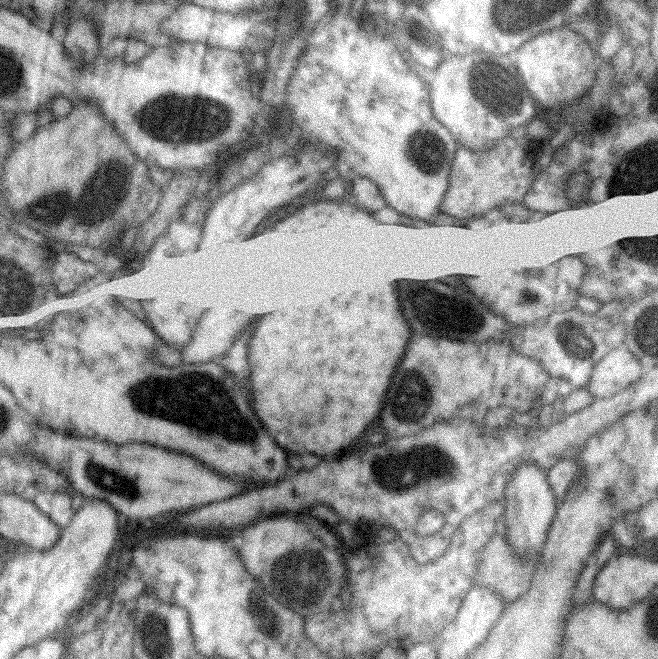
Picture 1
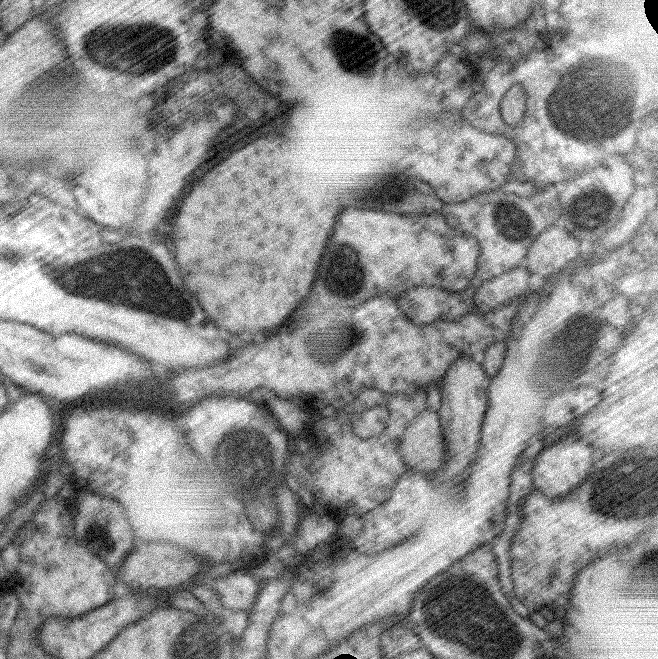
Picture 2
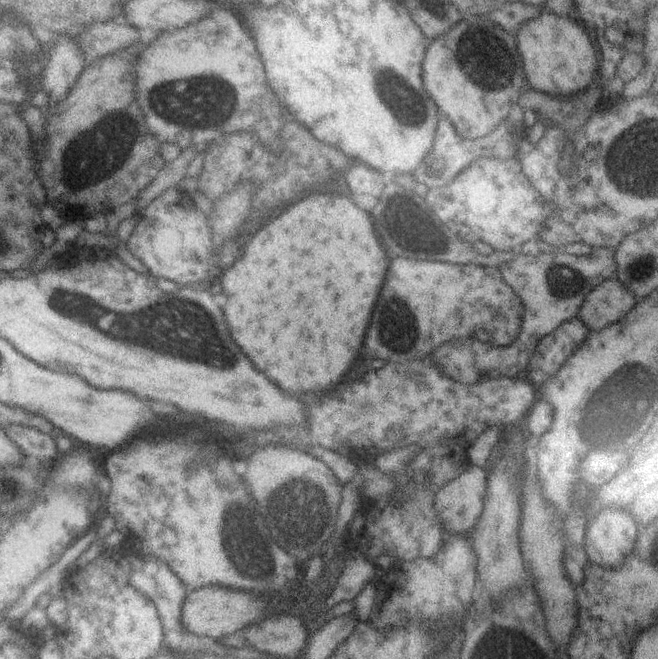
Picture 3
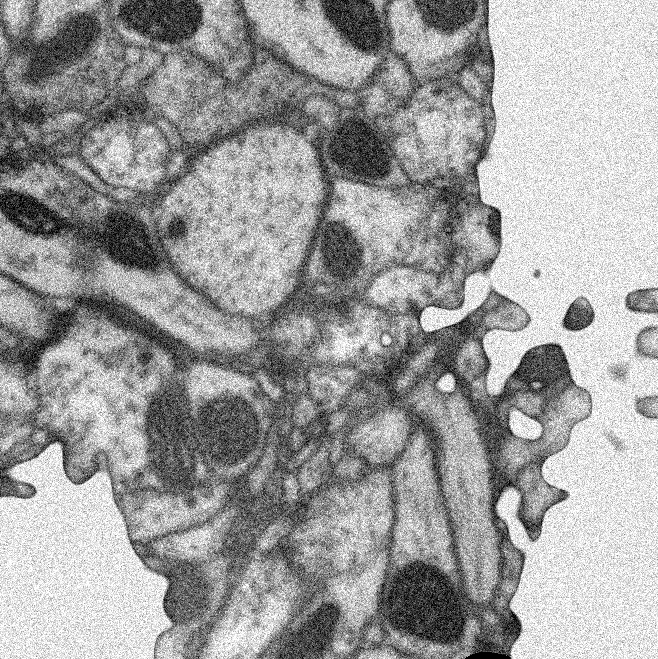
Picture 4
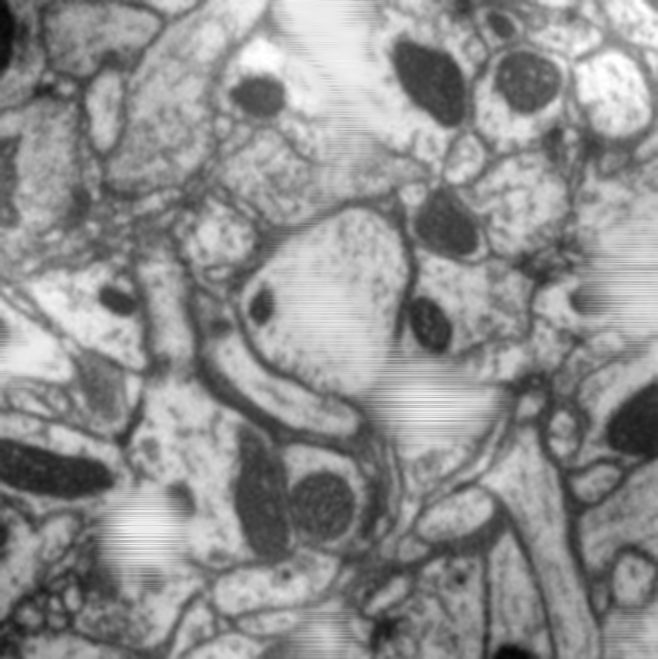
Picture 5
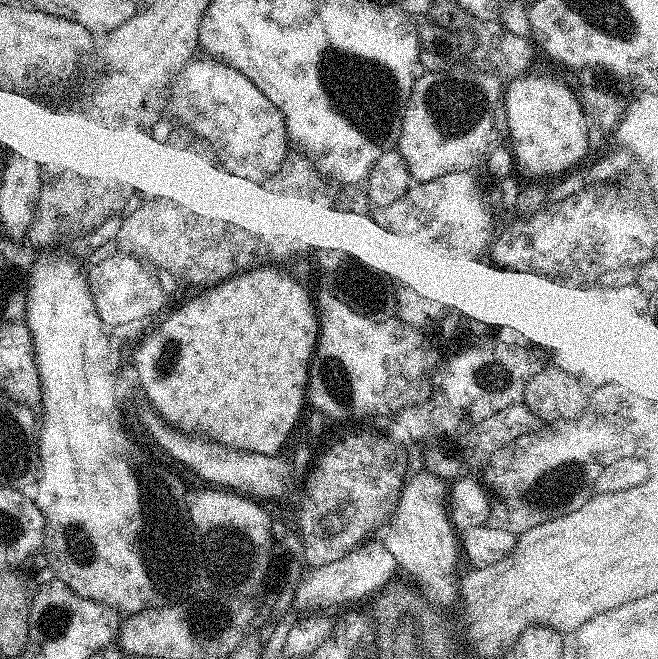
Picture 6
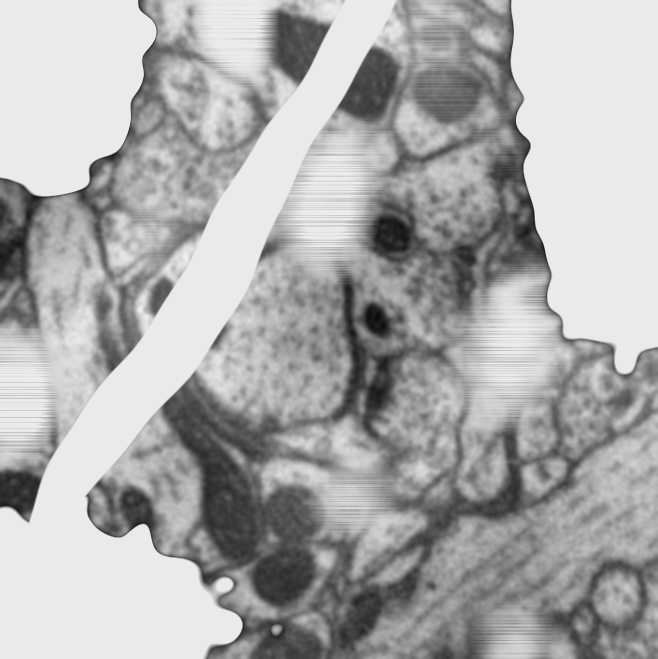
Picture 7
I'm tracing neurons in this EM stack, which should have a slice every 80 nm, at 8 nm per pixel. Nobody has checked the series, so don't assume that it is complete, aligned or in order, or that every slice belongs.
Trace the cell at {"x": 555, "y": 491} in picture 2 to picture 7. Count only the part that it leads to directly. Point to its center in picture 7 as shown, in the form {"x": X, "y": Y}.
{"x": 616, "y": 599}

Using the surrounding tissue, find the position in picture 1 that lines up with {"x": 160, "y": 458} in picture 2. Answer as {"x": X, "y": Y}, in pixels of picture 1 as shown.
{"x": 221, "y": 571}

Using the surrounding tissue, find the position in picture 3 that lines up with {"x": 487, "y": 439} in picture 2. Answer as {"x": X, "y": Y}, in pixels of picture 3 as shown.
{"x": 536, "y": 494}

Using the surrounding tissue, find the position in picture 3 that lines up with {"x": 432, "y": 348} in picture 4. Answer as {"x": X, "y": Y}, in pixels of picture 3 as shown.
{"x": 497, "y": 415}

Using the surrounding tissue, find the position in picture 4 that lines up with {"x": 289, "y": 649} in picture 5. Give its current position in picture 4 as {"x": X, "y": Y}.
{"x": 194, "y": 571}

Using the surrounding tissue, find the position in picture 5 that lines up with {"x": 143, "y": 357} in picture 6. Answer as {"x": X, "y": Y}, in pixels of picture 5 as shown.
{"x": 234, "y": 304}

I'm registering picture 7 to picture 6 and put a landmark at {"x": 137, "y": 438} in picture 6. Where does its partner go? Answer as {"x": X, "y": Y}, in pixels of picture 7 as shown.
{"x": 194, "y": 413}

